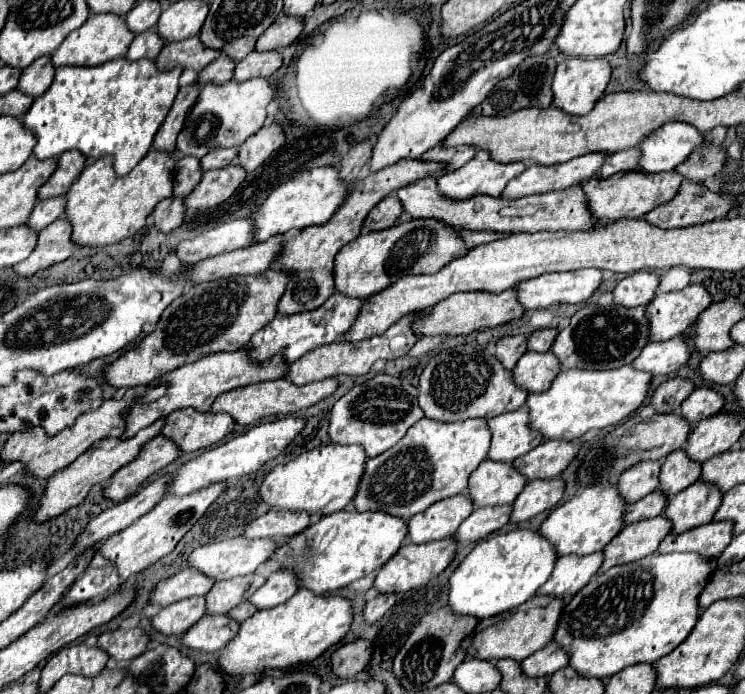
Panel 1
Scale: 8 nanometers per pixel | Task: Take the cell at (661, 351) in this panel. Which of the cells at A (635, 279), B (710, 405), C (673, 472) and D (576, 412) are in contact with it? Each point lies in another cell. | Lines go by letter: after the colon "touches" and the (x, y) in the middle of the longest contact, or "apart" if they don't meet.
A: apart
B: apart
C: apart
D: touches (642, 369)

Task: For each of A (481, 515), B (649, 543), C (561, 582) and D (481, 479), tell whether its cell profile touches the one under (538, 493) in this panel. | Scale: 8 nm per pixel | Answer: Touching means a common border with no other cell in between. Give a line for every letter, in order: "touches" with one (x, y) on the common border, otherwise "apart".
A: touches (511, 512)
B: apart
C: apart
D: touches (520, 492)

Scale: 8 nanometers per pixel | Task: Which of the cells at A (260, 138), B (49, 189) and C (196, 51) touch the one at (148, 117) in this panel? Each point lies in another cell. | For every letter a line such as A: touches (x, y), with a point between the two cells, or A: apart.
A: apart
B: touches (75, 150)
C: touches (167, 69)

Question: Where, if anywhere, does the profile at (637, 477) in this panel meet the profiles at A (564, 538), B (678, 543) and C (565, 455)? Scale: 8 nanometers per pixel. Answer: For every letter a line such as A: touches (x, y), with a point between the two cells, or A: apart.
A: touches (620, 493)
B: apart
C: apart

